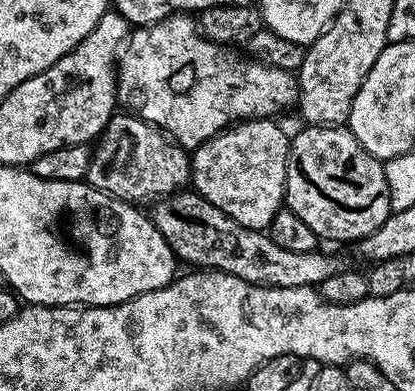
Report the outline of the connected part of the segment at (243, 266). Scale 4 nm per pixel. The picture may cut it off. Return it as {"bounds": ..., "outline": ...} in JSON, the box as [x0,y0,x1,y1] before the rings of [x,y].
{"bounds":[150,188,342,288],"outline":[[[191,188],[177,190],[175,194],[155,199],[150,206],[150,217],[181,263],[189,262],[192,265],[189,267],[192,268],[223,270],[224,273],[238,276],[254,286],[319,288],[342,268],[342,262],[332,254],[323,254],[323,249],[290,252],[274,244],[274,240],[265,231],[251,230],[238,224],[238,220],[214,208],[210,200]]]}

